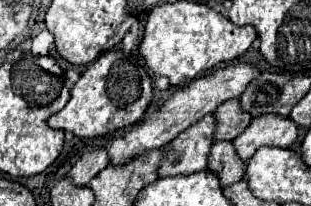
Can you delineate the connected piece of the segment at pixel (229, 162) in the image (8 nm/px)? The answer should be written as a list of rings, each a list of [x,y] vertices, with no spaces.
[[[215,142],[211,146],[211,152],[209,152],[209,164],[207,164],[207,170],[211,170],[221,186],[231,186],[235,182],[239,182],[245,174],[245,162],[239,160],[239,156],[235,154],[231,142]]]

